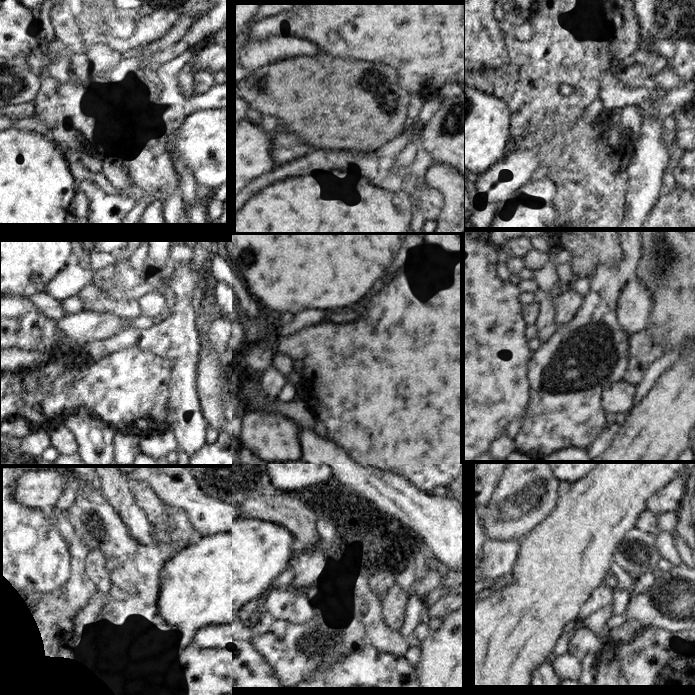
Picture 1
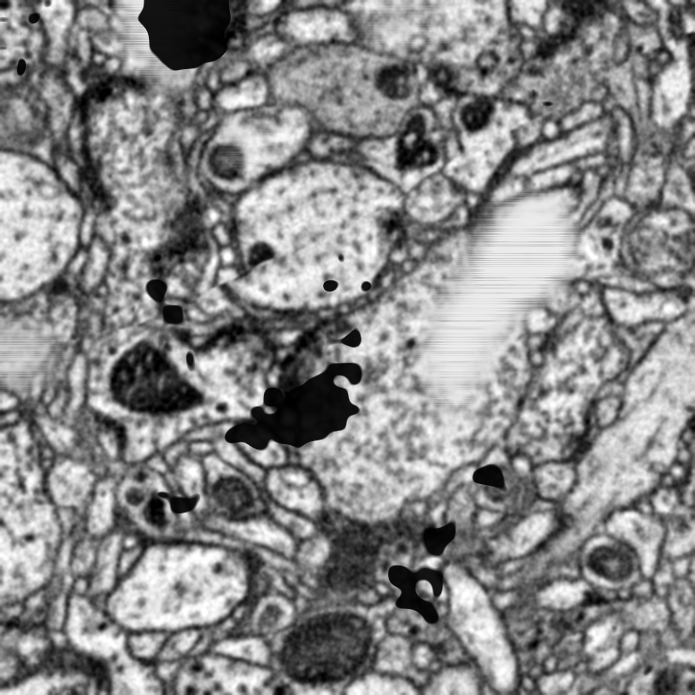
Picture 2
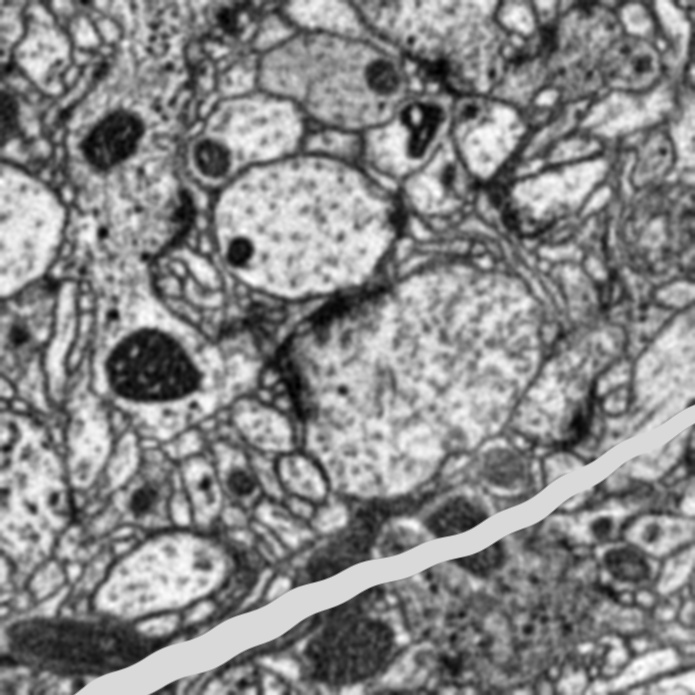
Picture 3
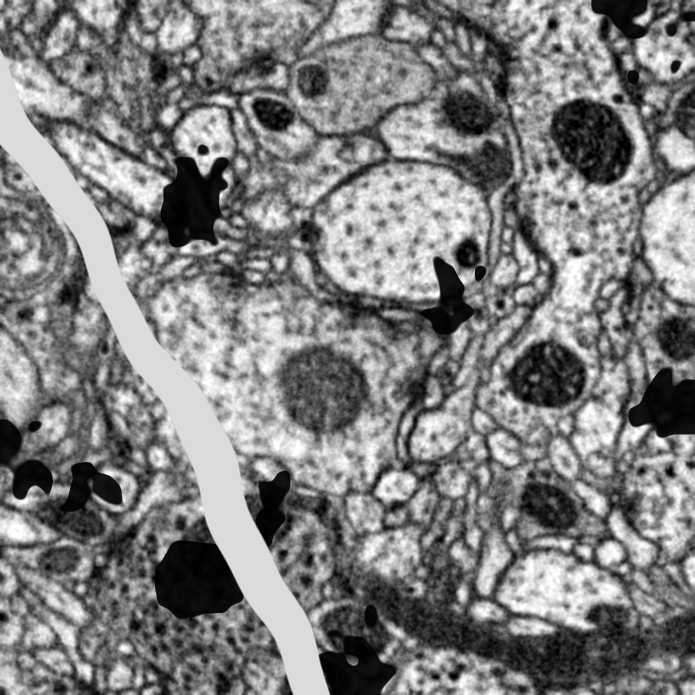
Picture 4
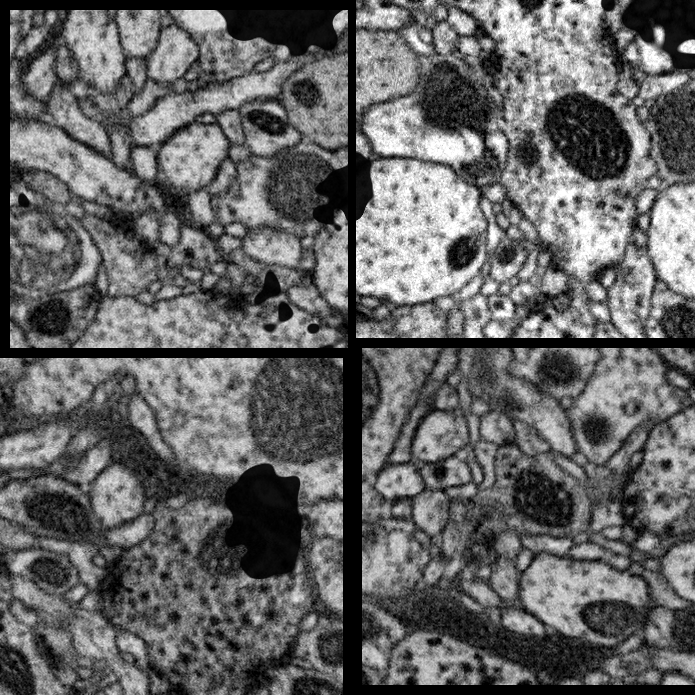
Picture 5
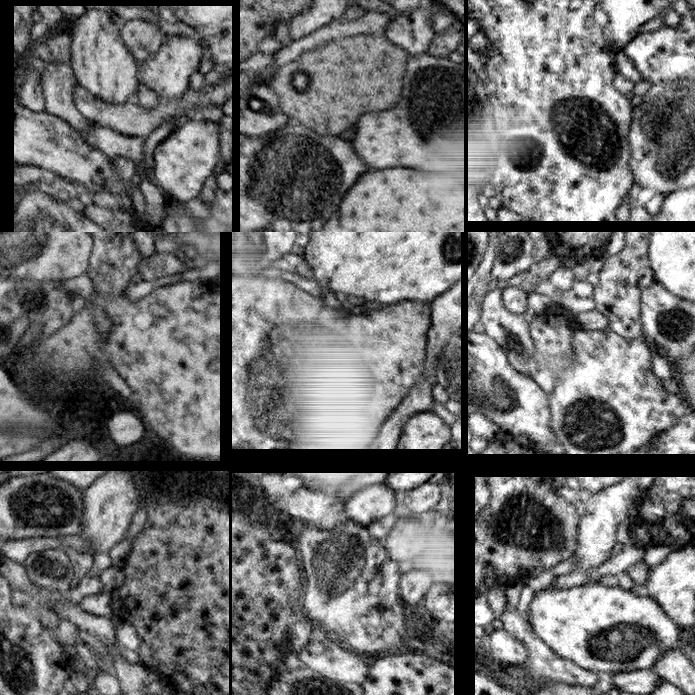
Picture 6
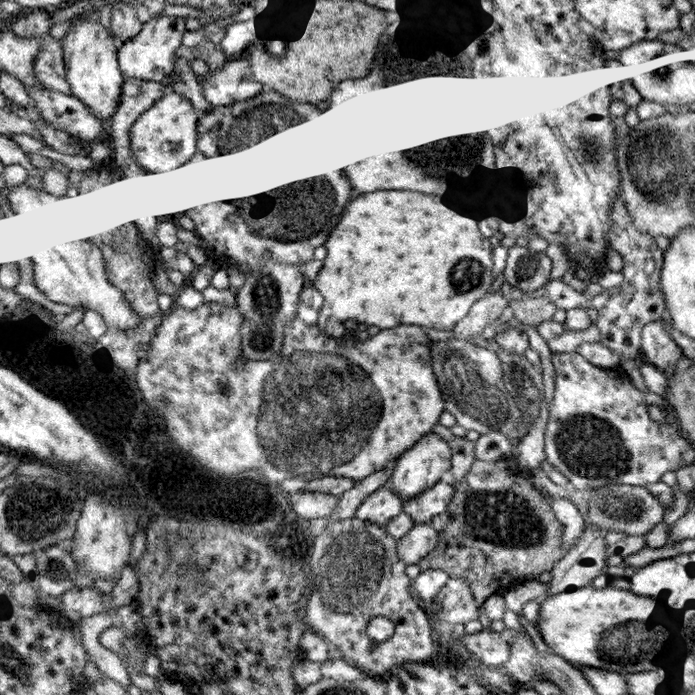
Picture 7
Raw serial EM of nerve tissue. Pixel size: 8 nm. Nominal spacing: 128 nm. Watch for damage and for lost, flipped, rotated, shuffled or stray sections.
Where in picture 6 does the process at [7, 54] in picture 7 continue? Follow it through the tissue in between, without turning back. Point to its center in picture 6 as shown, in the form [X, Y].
[58, 79]

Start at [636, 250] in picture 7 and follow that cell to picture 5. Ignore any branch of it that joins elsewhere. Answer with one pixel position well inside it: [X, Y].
[628, 298]

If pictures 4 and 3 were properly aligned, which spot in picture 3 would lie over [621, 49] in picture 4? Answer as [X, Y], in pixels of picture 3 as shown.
[86, 52]

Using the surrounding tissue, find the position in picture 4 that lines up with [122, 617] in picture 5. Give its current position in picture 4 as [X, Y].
[121, 610]

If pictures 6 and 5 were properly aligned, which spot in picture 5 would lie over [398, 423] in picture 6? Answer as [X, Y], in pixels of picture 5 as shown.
[415, 426]

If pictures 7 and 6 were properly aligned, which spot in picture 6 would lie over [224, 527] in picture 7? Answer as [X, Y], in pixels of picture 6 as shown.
[215, 516]

